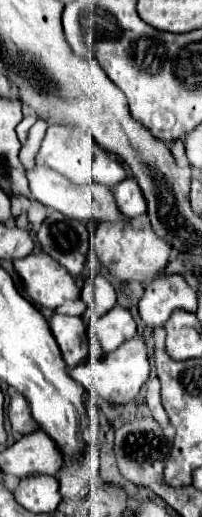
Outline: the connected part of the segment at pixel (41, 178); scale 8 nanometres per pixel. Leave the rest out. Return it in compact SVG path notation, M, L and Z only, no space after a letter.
M34 167L28 173L28 181L30 181L30 189L32 195L46 207L60 211L62 215L70 217L70 219L78 219L78 221L116 221L118 217L124 217L122 211L118 209L112 189L106 185L96 185L96 183L88 183L88 185L76 185L72 181L68 181L66 177L62 177L60 173L48 169L48 167Z

